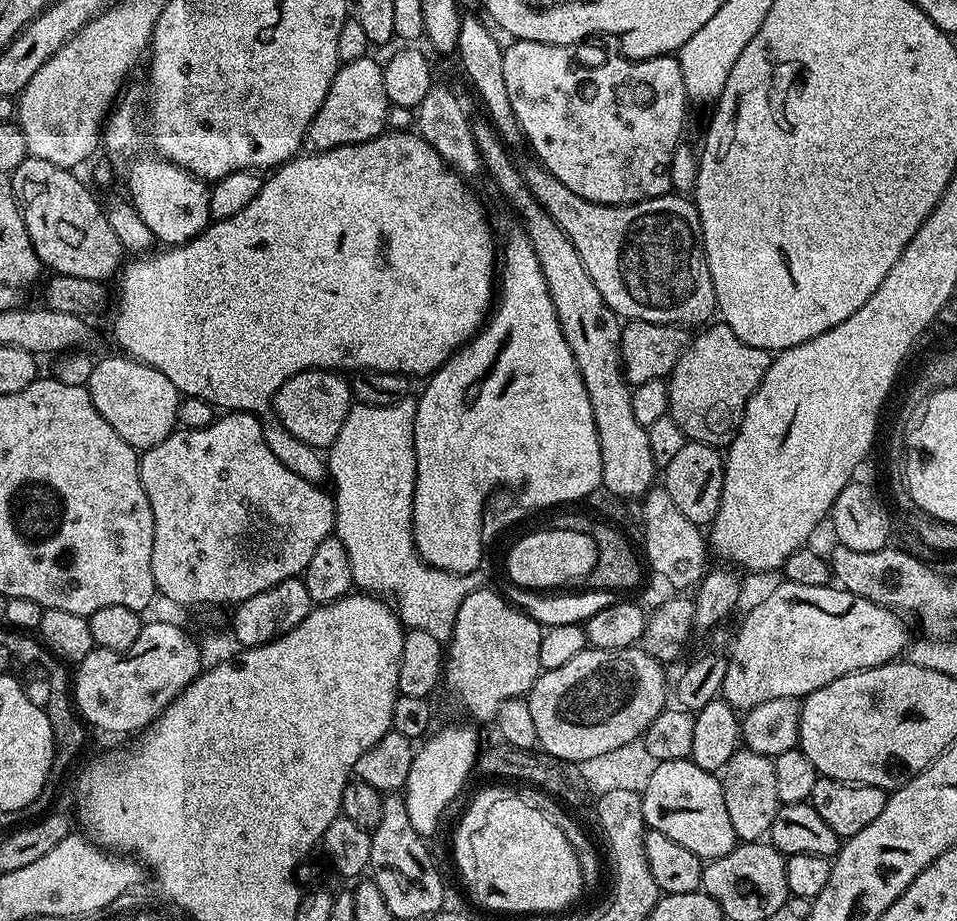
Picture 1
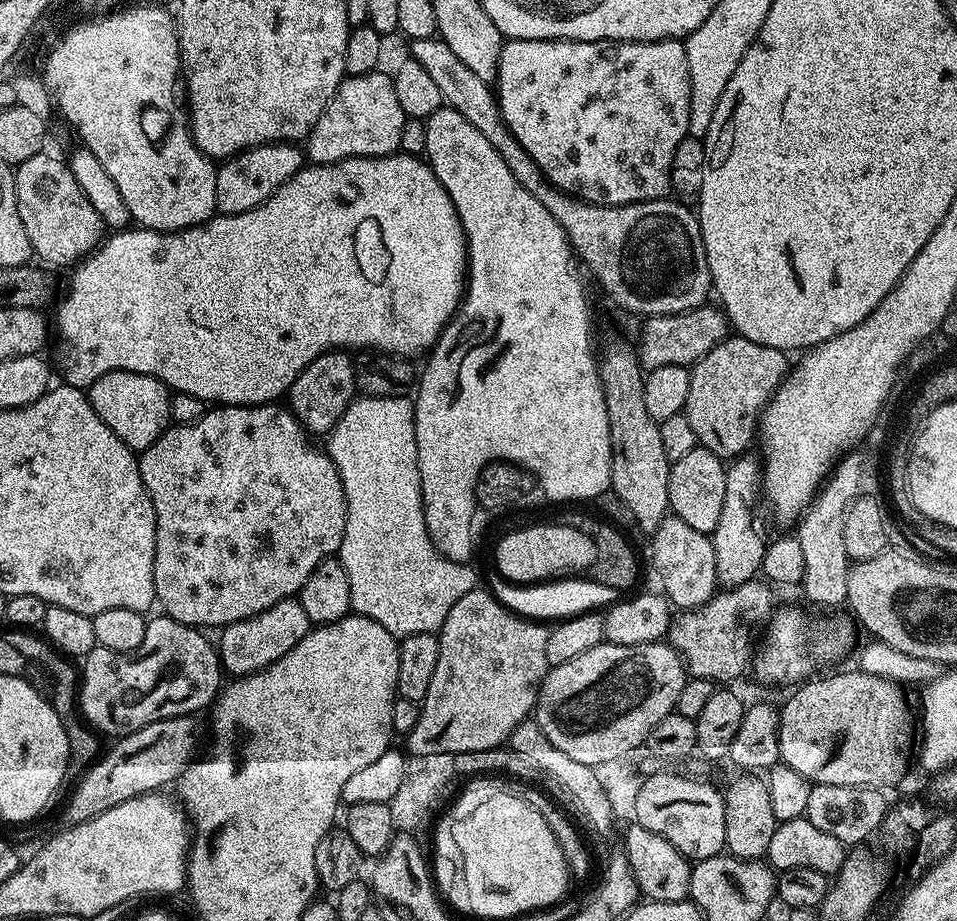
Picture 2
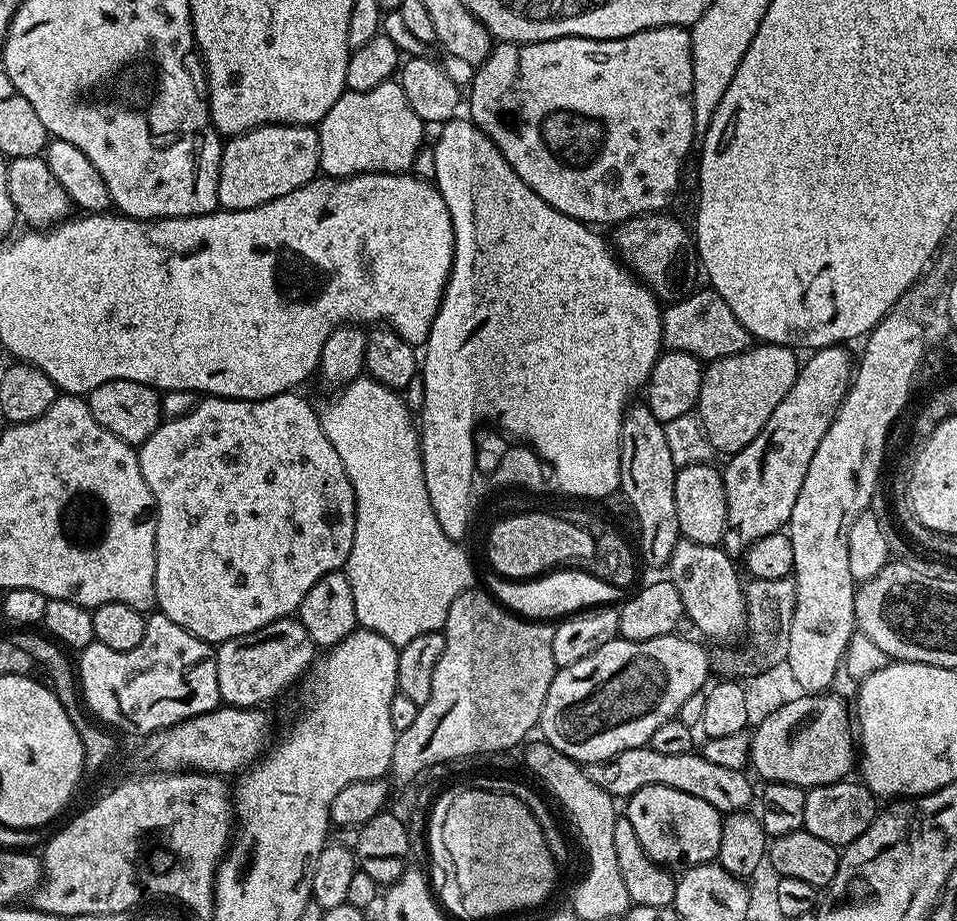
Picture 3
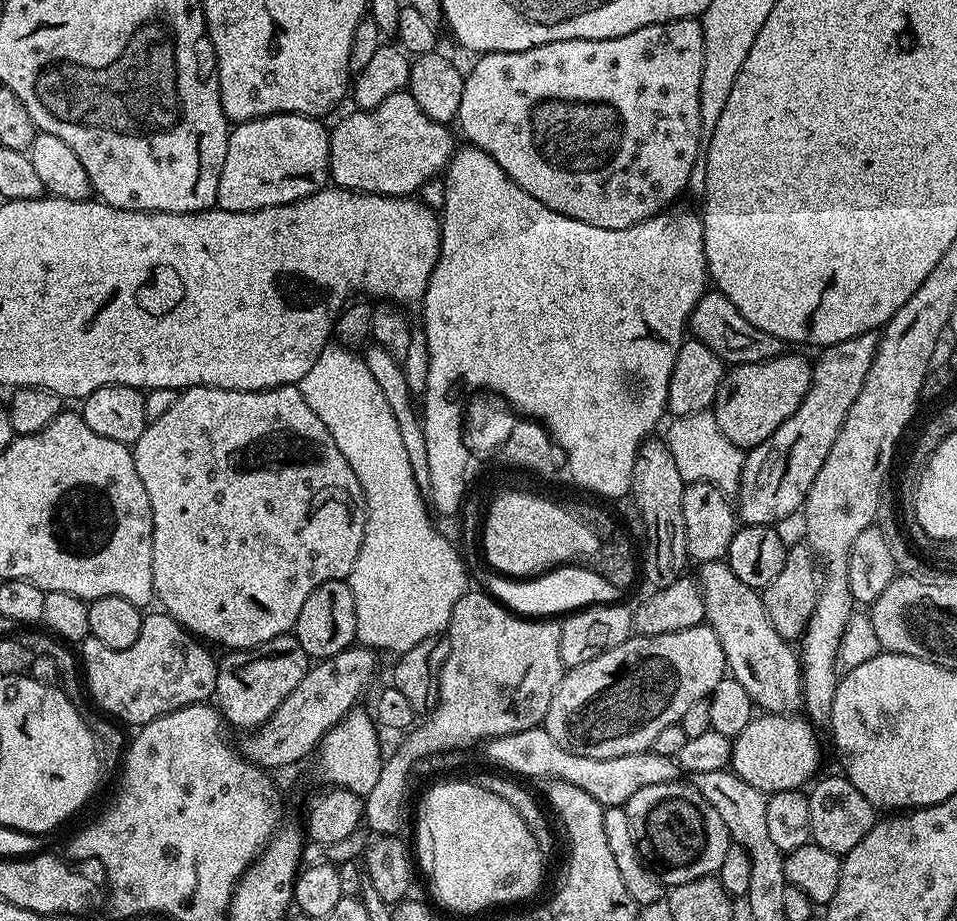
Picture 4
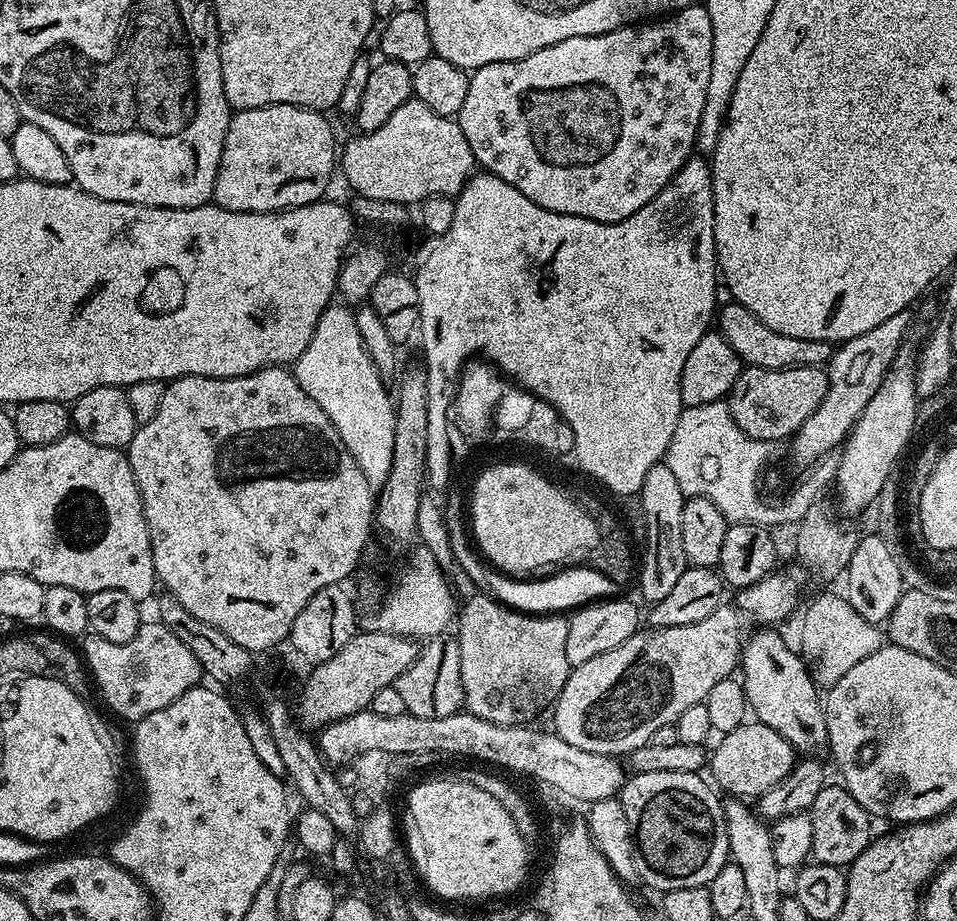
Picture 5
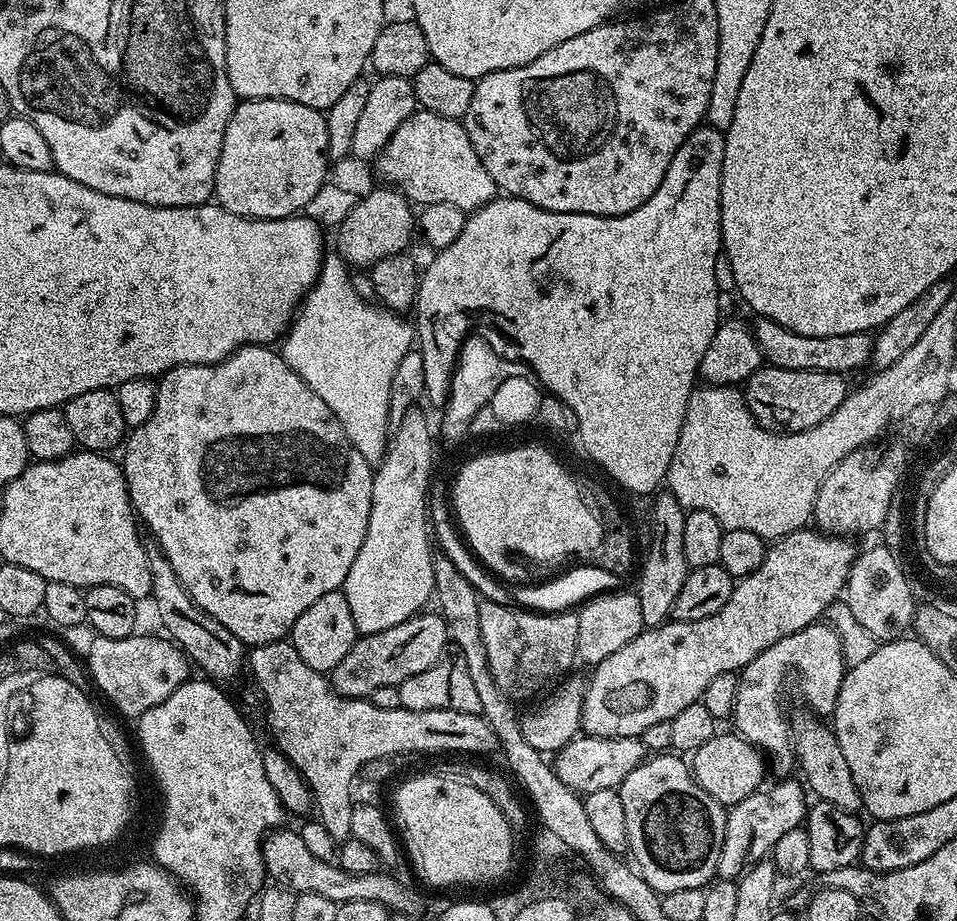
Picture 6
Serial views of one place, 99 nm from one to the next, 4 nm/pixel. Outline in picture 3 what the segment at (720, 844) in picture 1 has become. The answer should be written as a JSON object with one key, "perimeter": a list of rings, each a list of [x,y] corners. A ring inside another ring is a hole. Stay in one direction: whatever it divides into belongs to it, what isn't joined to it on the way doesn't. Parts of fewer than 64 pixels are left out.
{"perimeter":[[[642,786],[642,790],[627,797],[626,815],[630,826],[634,826],[634,834],[638,834],[638,842],[642,842],[642,850],[655,864],[663,864],[669,870],[693,868],[699,864],[711,864],[720,855],[722,842],[722,813],[710,802],[702,798],[694,798],[694,794],[686,794],[682,790],[674,790],[670,786]]]}

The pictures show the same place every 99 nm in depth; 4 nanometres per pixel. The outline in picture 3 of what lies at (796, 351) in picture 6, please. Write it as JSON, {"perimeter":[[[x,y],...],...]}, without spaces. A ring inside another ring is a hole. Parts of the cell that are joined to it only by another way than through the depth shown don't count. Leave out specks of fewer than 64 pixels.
{"perimeter":[[[704,286],[701,292],[693,291],[683,298],[669,303],[663,309],[662,338],[664,348],[674,352],[694,354],[701,362],[744,352],[753,343],[754,337],[734,318],[734,310],[711,287]],[[693,295],[693,296],[692,296]]]}

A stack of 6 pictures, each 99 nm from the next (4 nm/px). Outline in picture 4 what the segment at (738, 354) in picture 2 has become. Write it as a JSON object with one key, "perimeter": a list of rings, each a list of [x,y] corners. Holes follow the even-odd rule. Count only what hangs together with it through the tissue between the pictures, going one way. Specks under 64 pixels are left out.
{"perimeter":[[[781,354],[761,364],[737,364],[725,371],[714,405],[716,421],[718,430],[741,450],[758,446],[770,438],[770,434],[802,406],[802,398],[806,398],[810,390],[813,361],[804,356],[788,355]]]}

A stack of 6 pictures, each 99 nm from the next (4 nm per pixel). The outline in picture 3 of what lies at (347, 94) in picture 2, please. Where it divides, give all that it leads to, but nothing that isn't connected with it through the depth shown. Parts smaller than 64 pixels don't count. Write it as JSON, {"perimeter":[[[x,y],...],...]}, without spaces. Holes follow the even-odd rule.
{"perimeter":[[[399,79],[382,82],[374,90],[345,90],[318,125],[320,172],[337,178],[363,172],[411,173],[415,156],[426,144],[424,131],[425,122],[406,102]]]}

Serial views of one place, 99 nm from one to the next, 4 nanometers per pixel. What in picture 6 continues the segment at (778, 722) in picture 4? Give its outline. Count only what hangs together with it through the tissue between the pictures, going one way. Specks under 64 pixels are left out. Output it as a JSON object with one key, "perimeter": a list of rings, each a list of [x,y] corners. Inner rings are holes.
{"perimeter":[[[732,730],[721,731],[714,738],[710,738],[710,742],[698,746],[698,750],[690,756],[692,777],[696,779],[698,786],[702,786],[702,790],[706,790],[710,798],[725,806],[742,802],[748,795],[762,788],[765,783],[764,764],[766,768],[766,758],[760,749]]]}

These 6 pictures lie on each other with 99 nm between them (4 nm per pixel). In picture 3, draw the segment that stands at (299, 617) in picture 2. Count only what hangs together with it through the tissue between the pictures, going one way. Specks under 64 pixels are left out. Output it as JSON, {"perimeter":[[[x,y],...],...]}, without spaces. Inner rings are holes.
{"perimeter":[[[283,616],[281,620],[238,638],[215,645],[220,699],[229,708],[258,708],[284,691],[288,683],[305,673],[317,659],[318,645],[306,634],[299,618]]]}

